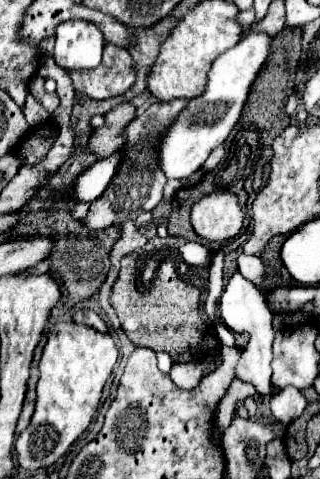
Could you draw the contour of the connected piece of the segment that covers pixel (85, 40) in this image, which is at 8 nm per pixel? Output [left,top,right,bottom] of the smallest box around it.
[54,20,104,70]

